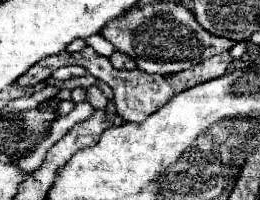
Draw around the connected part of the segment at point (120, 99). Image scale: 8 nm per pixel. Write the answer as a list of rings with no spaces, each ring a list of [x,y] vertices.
[[[86,46],[82,52],[62,52],[58,56],[50,56],[46,60],[40,60],[38,64],[34,64],[24,76],[20,76],[16,82],[20,88],[30,88],[30,86],[36,86],[38,82],[44,82],[54,70],[62,68],[62,66],[68,66],[68,64],[78,64],[78,66],[84,66],[92,76],[100,78],[102,82],[106,82],[112,90],[114,90],[114,104],[116,104],[116,110],[118,114],[128,120],[128,122],[144,122],[150,114],[154,114],[156,110],[160,110],[168,100],[172,100],[172,96],[196,86],[196,84],[202,84],[202,82],[208,82],[210,78],[218,78],[222,74],[226,74],[226,68],[228,64],[232,62],[230,54],[228,52],[222,52],[214,58],[208,58],[204,64],[198,64],[196,68],[190,68],[186,72],[178,72],[178,74],[172,74],[172,76],[154,76],[154,74],[146,74],[142,70],[116,70],[112,68],[110,60],[96,54],[90,46]]]

